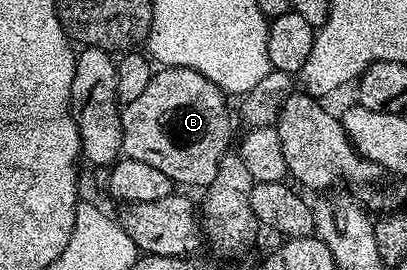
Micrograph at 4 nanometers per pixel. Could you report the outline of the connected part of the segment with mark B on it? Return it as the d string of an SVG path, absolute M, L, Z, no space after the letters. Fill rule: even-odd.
M161 67L159 70L153 71L150 82L146 85L146 90L143 91L138 98L134 98L134 102L123 105L120 121L122 122L122 146L124 147L123 155L130 160L137 160L138 162L146 162L152 164L158 170L162 170L170 179L173 185L180 186L180 184L189 184L192 188L203 190L207 188L210 182L214 182L214 174L218 174L218 166L222 162L224 156L229 155L230 148L228 143L232 140L232 116L228 113L229 97L222 91L214 82L210 82L210 78L206 78L202 74L198 74L198 70L193 68L165 68Z

